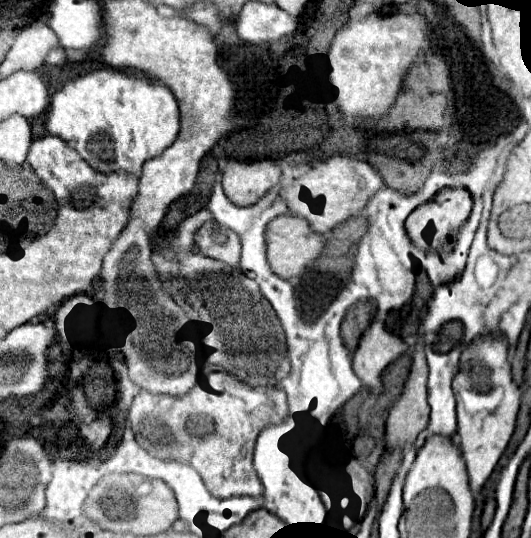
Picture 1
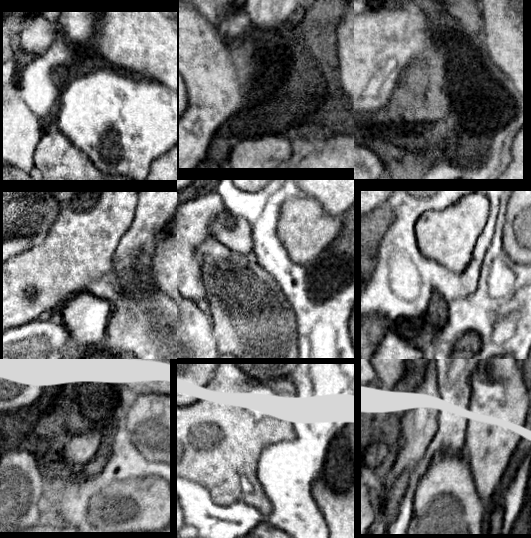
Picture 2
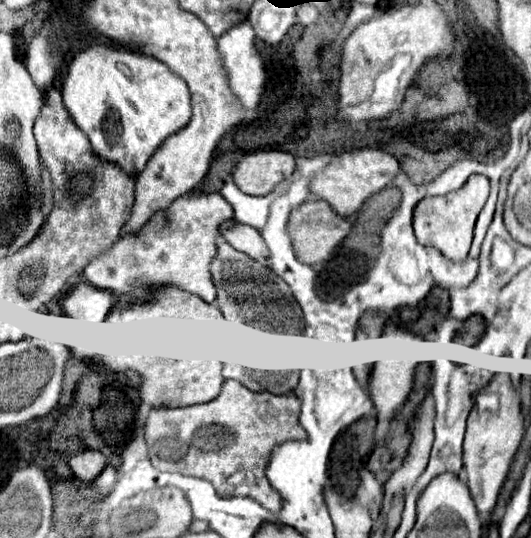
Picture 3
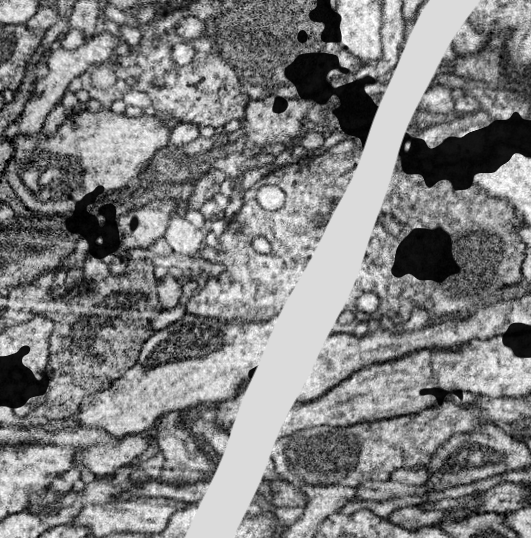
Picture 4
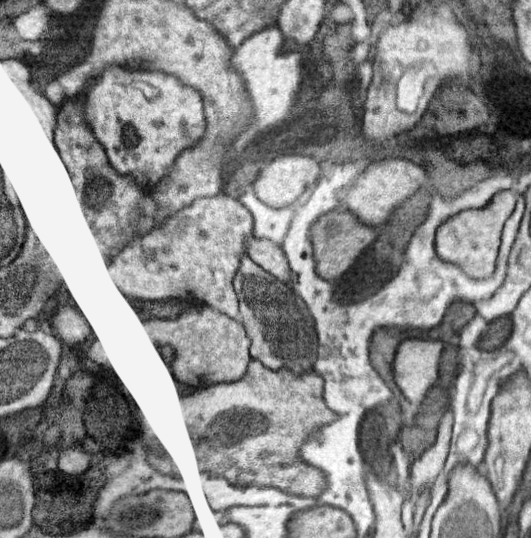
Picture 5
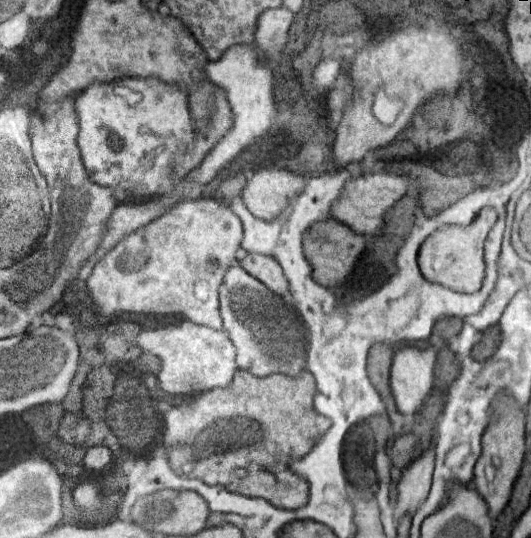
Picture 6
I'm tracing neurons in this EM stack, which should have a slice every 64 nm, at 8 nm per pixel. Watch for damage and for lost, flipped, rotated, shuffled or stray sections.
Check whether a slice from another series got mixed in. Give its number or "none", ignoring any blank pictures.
4

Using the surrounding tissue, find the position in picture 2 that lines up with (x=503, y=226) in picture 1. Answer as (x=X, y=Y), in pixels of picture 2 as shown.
(x=511, y=229)

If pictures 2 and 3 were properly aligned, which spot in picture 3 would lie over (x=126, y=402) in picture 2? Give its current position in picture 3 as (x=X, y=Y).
(x=134, y=412)

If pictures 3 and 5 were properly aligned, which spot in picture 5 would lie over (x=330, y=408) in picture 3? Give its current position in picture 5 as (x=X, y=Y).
(x=346, y=389)

